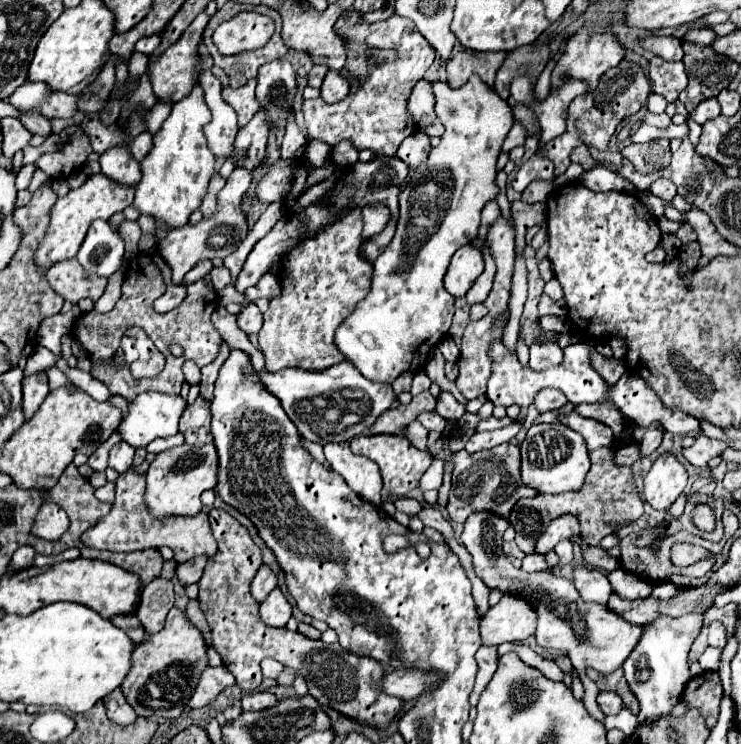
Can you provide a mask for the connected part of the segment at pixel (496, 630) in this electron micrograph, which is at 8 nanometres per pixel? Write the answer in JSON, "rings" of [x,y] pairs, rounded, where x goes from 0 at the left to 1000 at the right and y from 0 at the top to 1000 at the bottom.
{"rings":[[[683,804],[664,815],[648,833],[648,858],[653,868],[675,868],[680,863],[704,863],[721,852],[721,820],[704,804]]]}

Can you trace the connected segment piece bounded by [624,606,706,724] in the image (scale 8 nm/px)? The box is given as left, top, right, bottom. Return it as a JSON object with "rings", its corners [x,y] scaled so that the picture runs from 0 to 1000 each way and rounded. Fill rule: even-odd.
{"rings":[[[939,815],[934,823],[918,831],[901,831],[891,825],[883,836],[869,839],[858,871],[850,876],[850,882],[842,890],[845,914],[864,944],[864,957],[861,957],[864,973],[904,962],[904,954],[910,952],[910,946],[915,946],[926,917],[934,911],[928,901],[928,876],[934,863],[945,852],[950,825],[953,817]]]}

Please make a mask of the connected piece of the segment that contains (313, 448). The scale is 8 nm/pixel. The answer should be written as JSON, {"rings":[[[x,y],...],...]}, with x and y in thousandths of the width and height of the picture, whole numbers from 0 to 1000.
{"rings":[[[410,589],[408,590],[408,595],[410,602],[413,602],[416,608],[418,608],[418,610],[422,613],[422,616],[426,620],[432,621],[439,629],[447,630],[445,625],[439,617],[439,613],[436,609],[436,601],[432,597],[418,594]]]}

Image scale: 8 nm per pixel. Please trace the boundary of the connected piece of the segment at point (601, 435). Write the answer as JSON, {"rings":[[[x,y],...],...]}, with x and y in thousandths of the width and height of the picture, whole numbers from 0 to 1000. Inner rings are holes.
{"rings":[[[767,554],[767,556],[758,556],[753,562],[753,567],[758,567],[761,573],[769,573],[775,581],[785,583],[785,589],[791,591],[791,599],[794,605],[807,605],[812,599],[823,599],[829,583],[826,578],[807,567],[807,565],[796,565],[796,562],[785,562],[780,554]]]}

